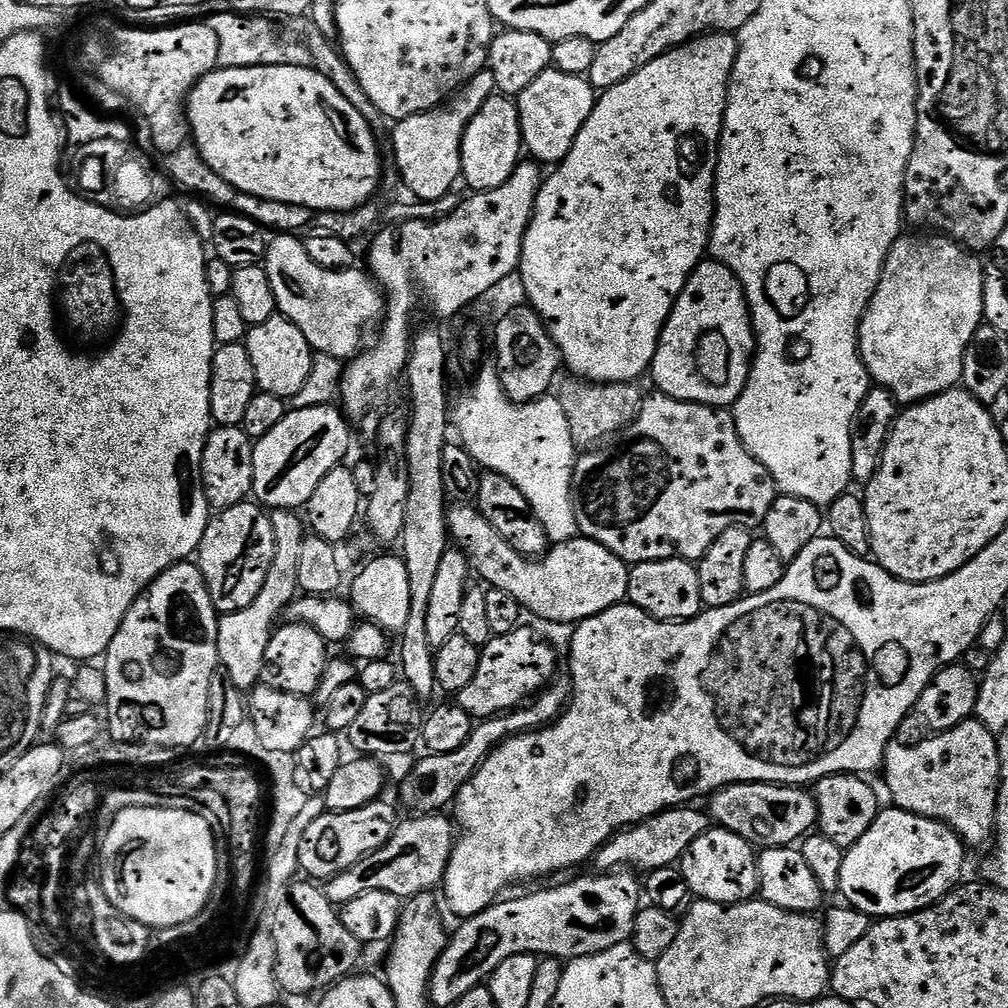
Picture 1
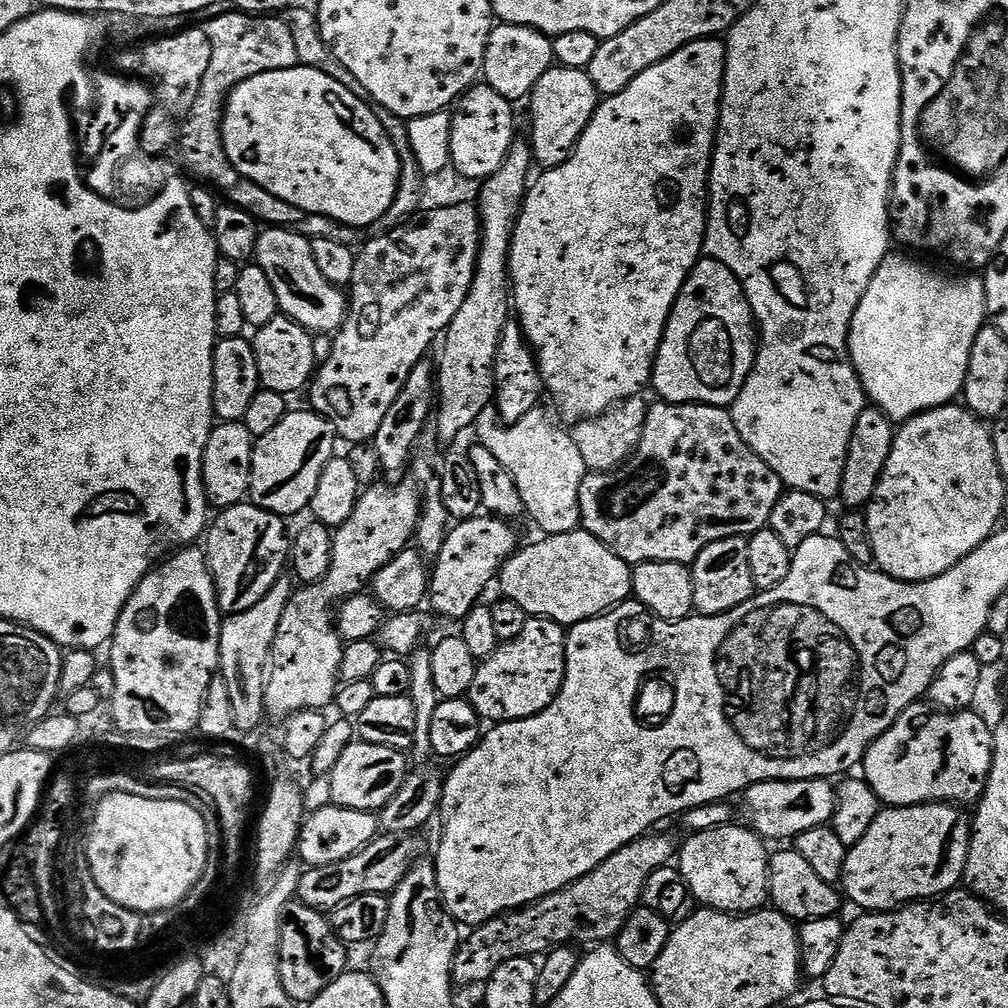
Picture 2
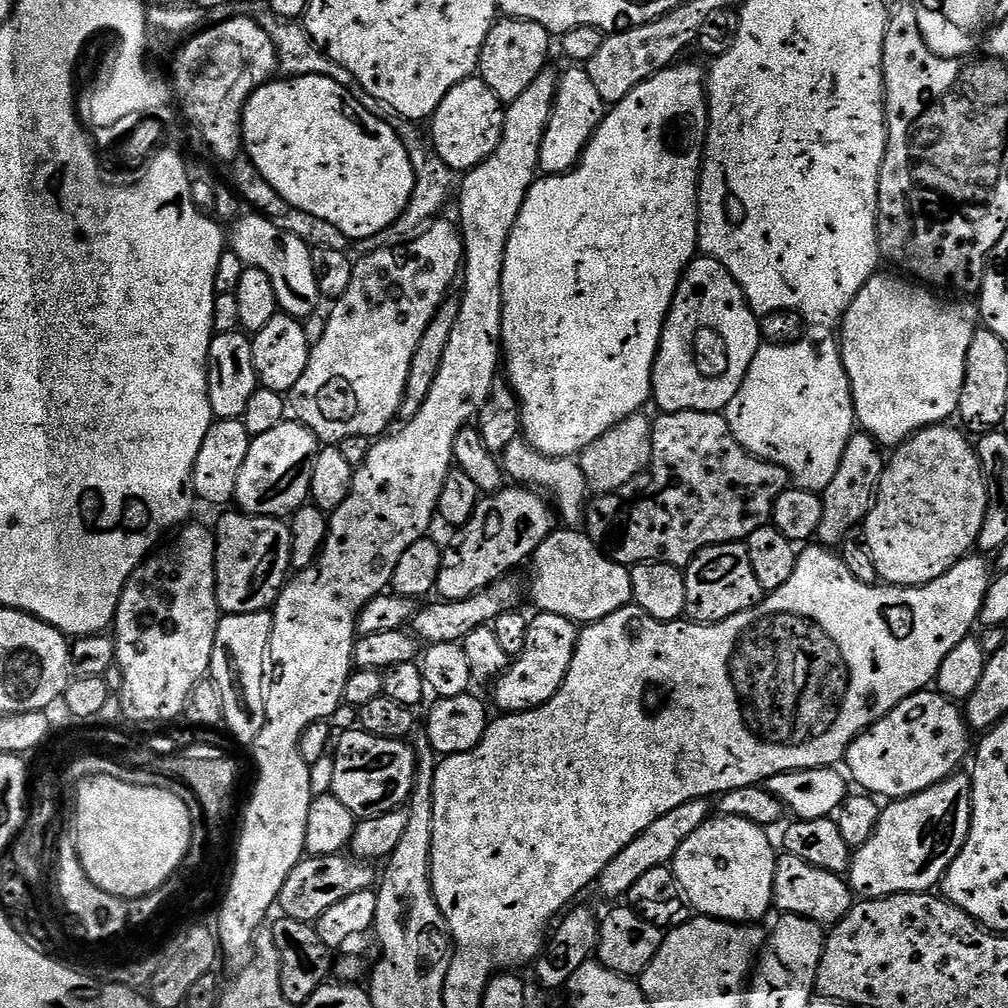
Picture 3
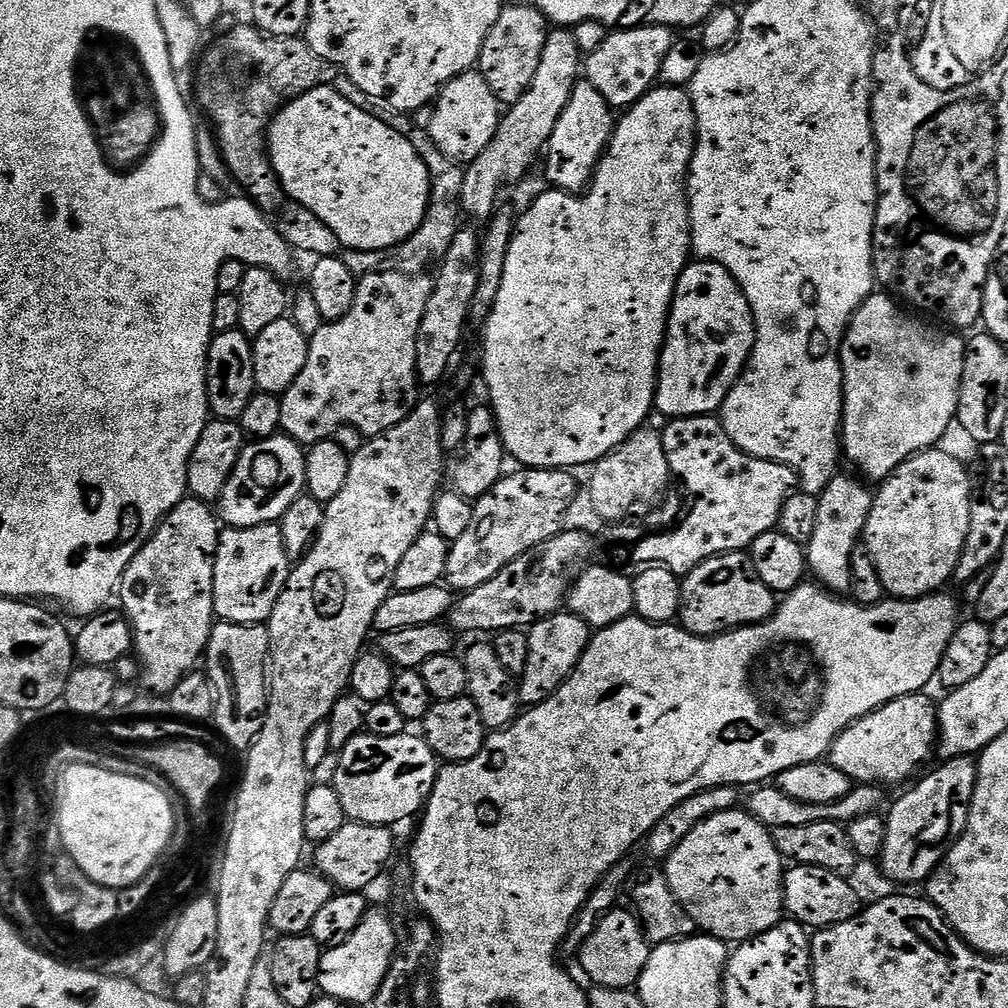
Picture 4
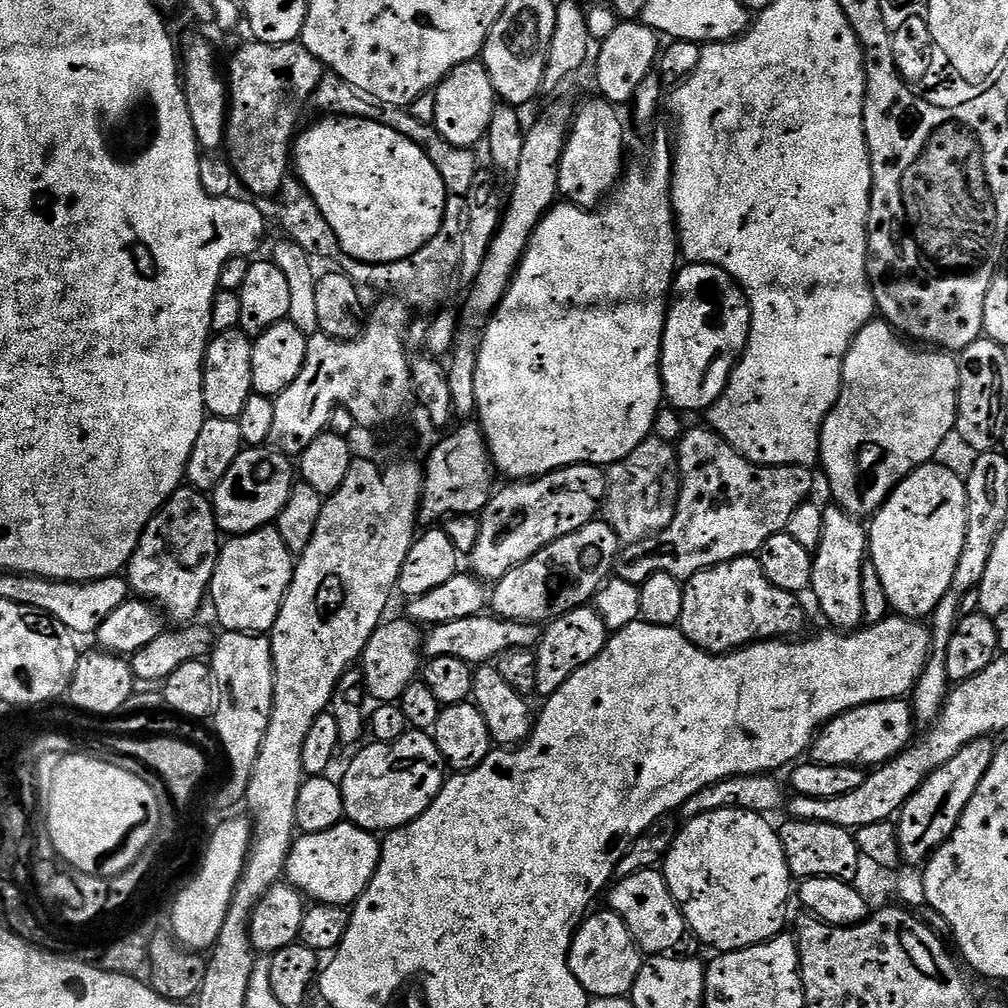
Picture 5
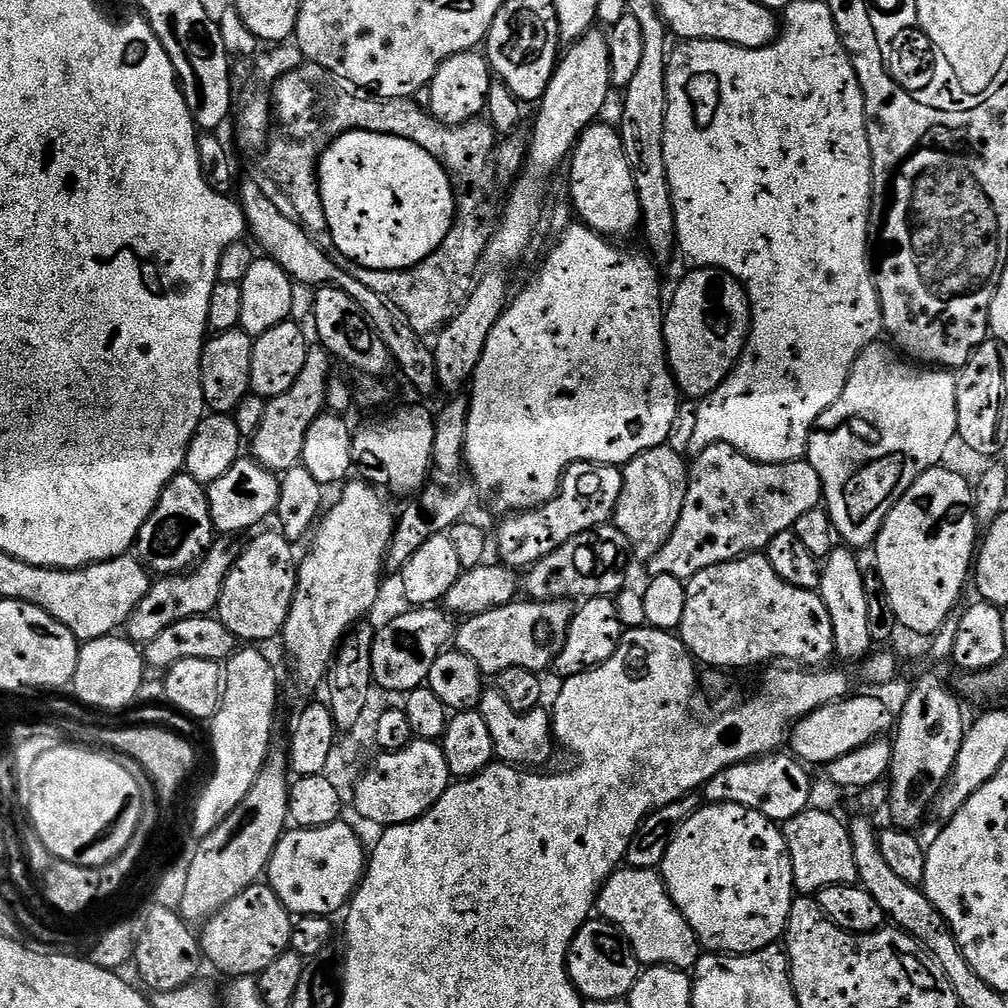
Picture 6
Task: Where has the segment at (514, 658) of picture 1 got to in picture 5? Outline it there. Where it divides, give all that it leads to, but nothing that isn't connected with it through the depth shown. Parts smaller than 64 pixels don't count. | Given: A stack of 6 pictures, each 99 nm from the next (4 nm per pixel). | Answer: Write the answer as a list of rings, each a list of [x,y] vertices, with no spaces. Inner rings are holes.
[[[592,606],[575,608],[551,621],[543,629],[534,648],[538,658],[537,693],[544,698],[554,695],[562,686],[562,682],[566,682],[566,678],[570,678],[578,670],[582,670],[582,666],[586,666],[586,662],[590,662],[594,658],[598,658],[598,654],[602,654],[602,650],[608,645],[609,635],[610,629],[606,626],[606,622],[602,622],[602,618]]]

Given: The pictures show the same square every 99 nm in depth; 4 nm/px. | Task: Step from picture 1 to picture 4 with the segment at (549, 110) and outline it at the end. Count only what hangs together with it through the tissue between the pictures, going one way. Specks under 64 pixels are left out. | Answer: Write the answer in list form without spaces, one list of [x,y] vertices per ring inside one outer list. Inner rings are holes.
[[[586,78],[581,79],[570,94],[570,102],[566,102],[566,110],[562,110],[562,118],[558,118],[558,126],[554,126],[554,134],[548,139],[542,168],[544,164],[544,176],[552,183],[549,185],[562,192],[583,193],[592,183],[600,159],[608,151],[613,127],[614,109]]]

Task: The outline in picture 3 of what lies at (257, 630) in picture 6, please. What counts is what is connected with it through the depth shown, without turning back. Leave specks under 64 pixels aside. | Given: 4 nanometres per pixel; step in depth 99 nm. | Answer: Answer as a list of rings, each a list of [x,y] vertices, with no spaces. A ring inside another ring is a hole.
[[[228,510],[220,520],[220,525],[215,525],[216,533],[216,600],[220,603],[221,613],[233,616],[234,614],[250,614],[251,612],[267,612],[275,605],[280,596],[280,589],[284,587],[290,576],[292,563],[290,554],[292,553],[292,529],[283,519],[274,516],[250,516],[239,510]]]

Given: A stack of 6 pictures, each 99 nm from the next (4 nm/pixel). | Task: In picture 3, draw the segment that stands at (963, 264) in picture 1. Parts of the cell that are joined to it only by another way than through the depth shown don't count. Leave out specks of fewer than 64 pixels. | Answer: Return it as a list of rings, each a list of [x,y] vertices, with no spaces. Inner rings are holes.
[[[871,276],[866,286],[858,290],[838,328],[840,356],[852,387],[856,423],[881,446],[899,446],[922,429],[951,421],[951,416],[953,419],[957,415],[966,374],[966,354],[978,330],[975,303],[947,304],[936,297],[939,295],[935,291],[896,276]]]

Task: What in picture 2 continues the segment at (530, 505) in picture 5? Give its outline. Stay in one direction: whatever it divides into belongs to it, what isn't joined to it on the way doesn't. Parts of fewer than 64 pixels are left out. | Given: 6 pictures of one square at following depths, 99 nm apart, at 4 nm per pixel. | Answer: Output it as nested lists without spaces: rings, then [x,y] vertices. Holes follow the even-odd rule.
[[[477,514],[459,521],[449,531],[442,550],[434,557],[426,597],[437,617],[445,616],[448,620],[460,622],[470,614],[472,608],[477,607],[479,600],[476,599],[487,590],[491,580],[493,583],[499,577],[504,561],[517,551],[516,532],[512,528],[515,527],[509,521],[498,516]]]

